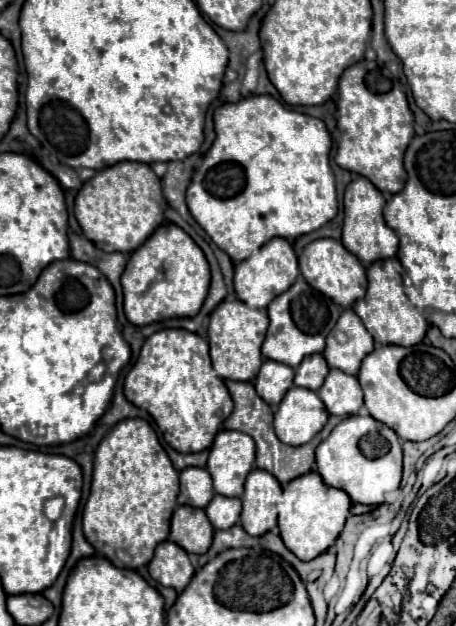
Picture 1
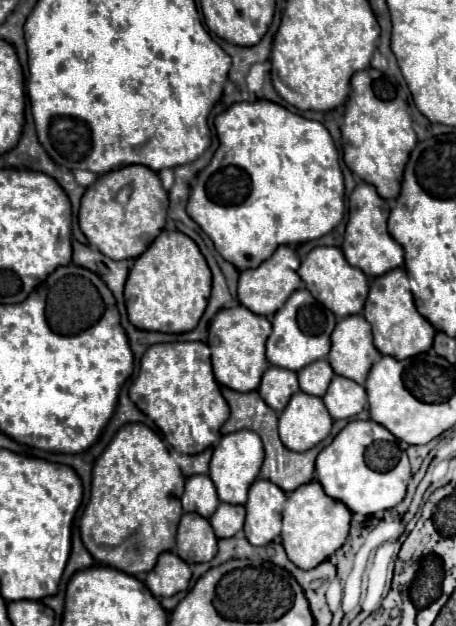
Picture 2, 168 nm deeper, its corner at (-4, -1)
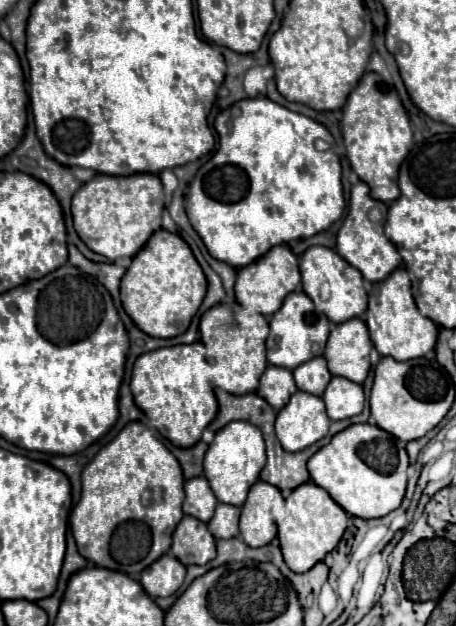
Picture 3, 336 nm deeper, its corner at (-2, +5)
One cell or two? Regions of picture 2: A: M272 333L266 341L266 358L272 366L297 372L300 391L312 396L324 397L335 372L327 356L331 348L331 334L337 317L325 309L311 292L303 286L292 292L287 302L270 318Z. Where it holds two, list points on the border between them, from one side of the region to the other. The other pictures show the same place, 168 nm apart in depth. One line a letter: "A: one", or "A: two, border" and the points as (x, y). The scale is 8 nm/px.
A: two, border (326, 359), (316, 359), (308, 363), (297, 373)

